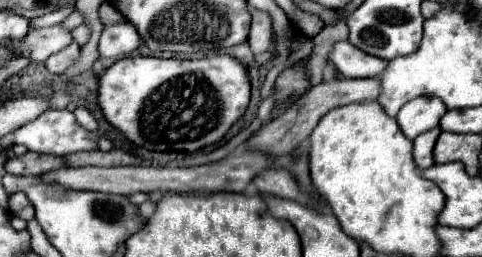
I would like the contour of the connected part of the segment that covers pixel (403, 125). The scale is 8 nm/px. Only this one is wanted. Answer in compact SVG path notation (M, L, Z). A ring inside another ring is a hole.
M418 96L400 108L396 122L402 134L414 140L418 134L436 128L444 112L446 112L446 106L438 96Z

